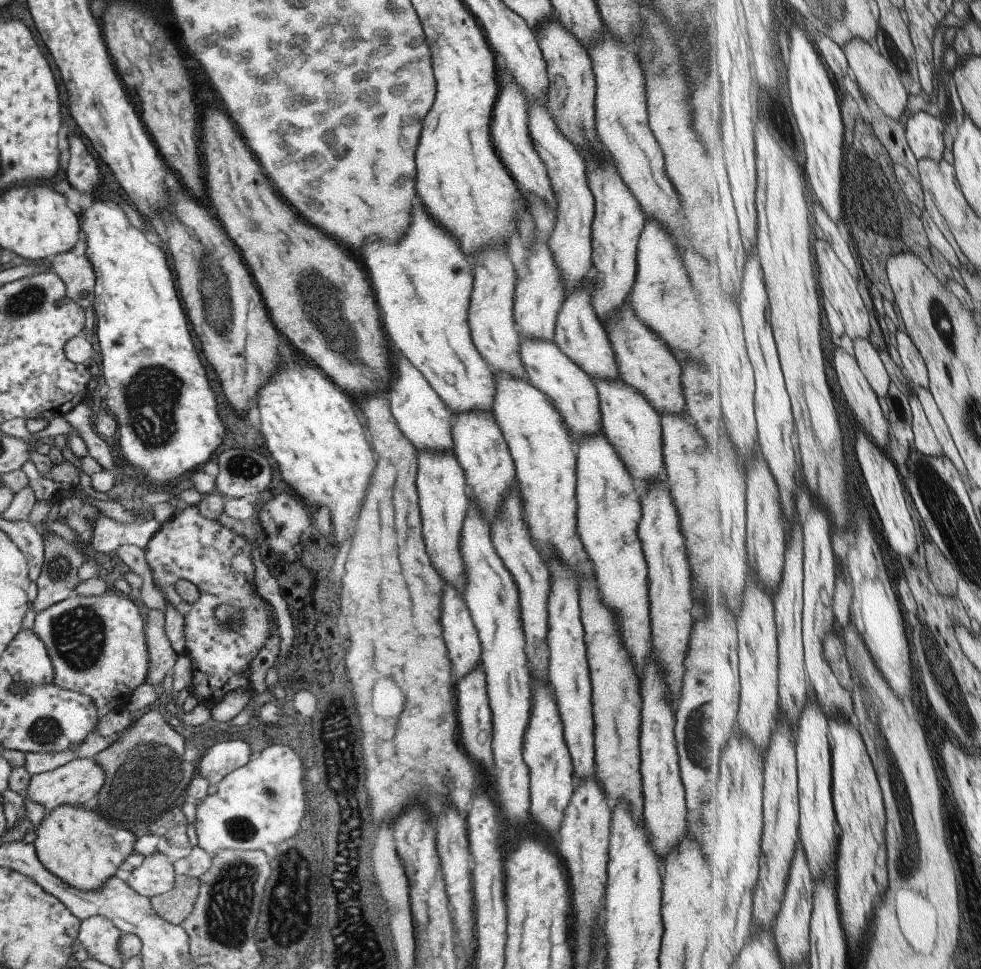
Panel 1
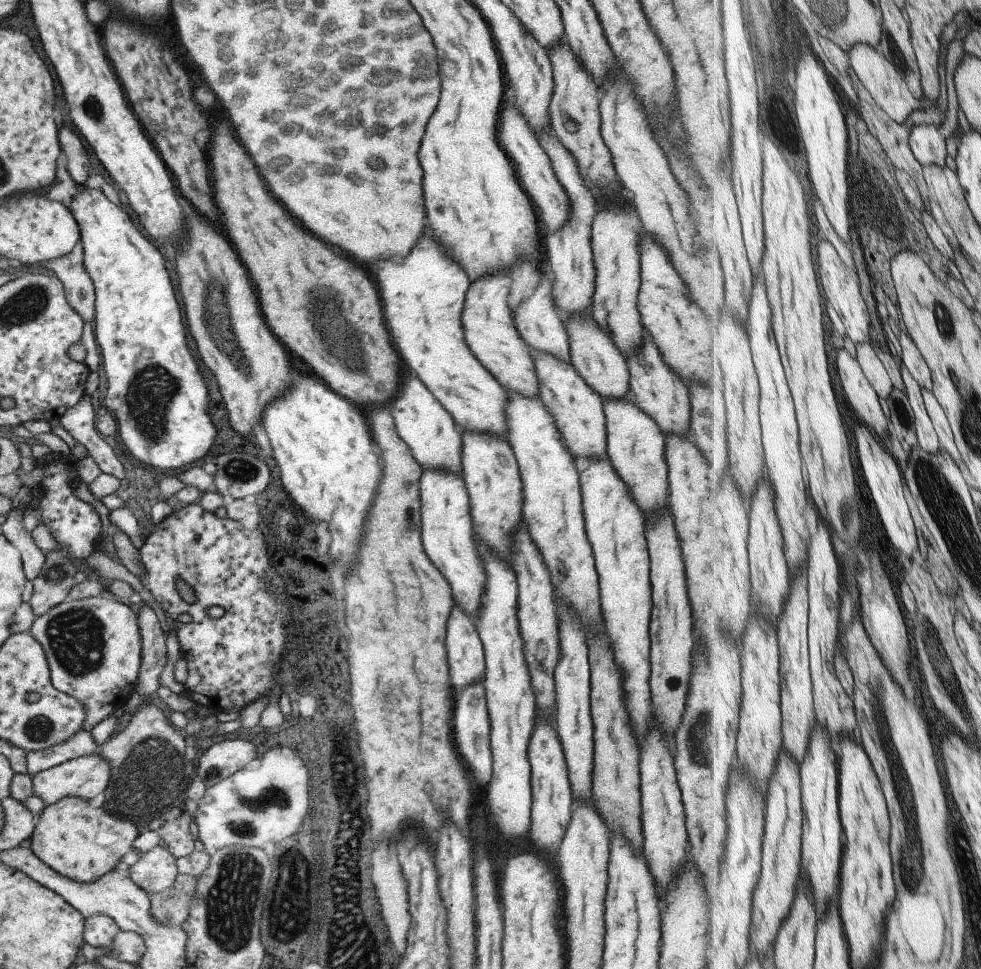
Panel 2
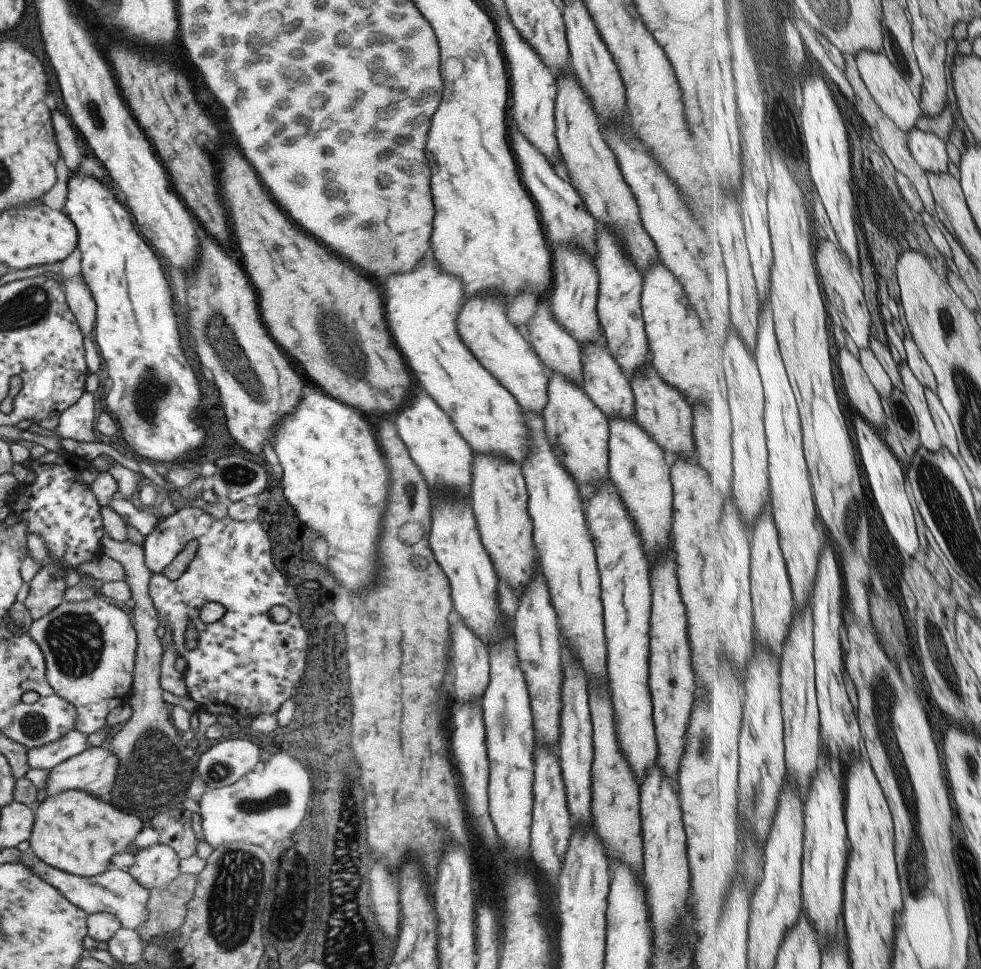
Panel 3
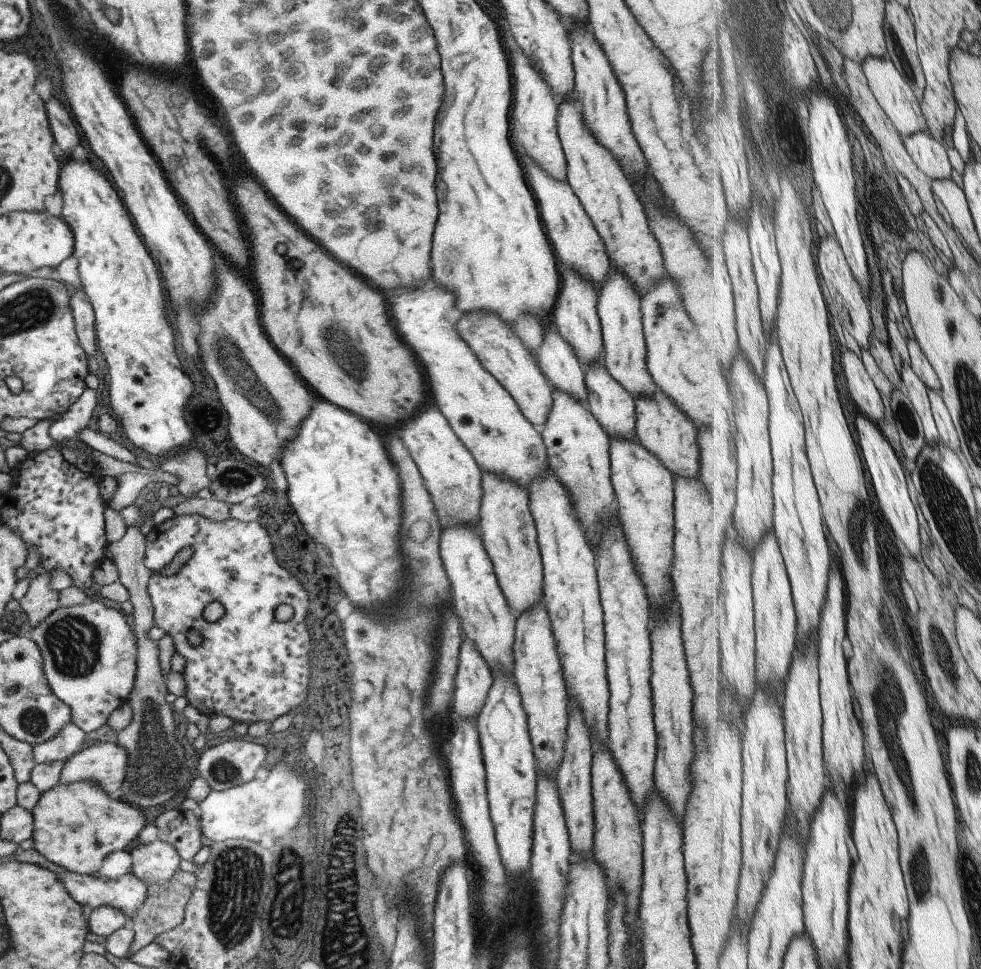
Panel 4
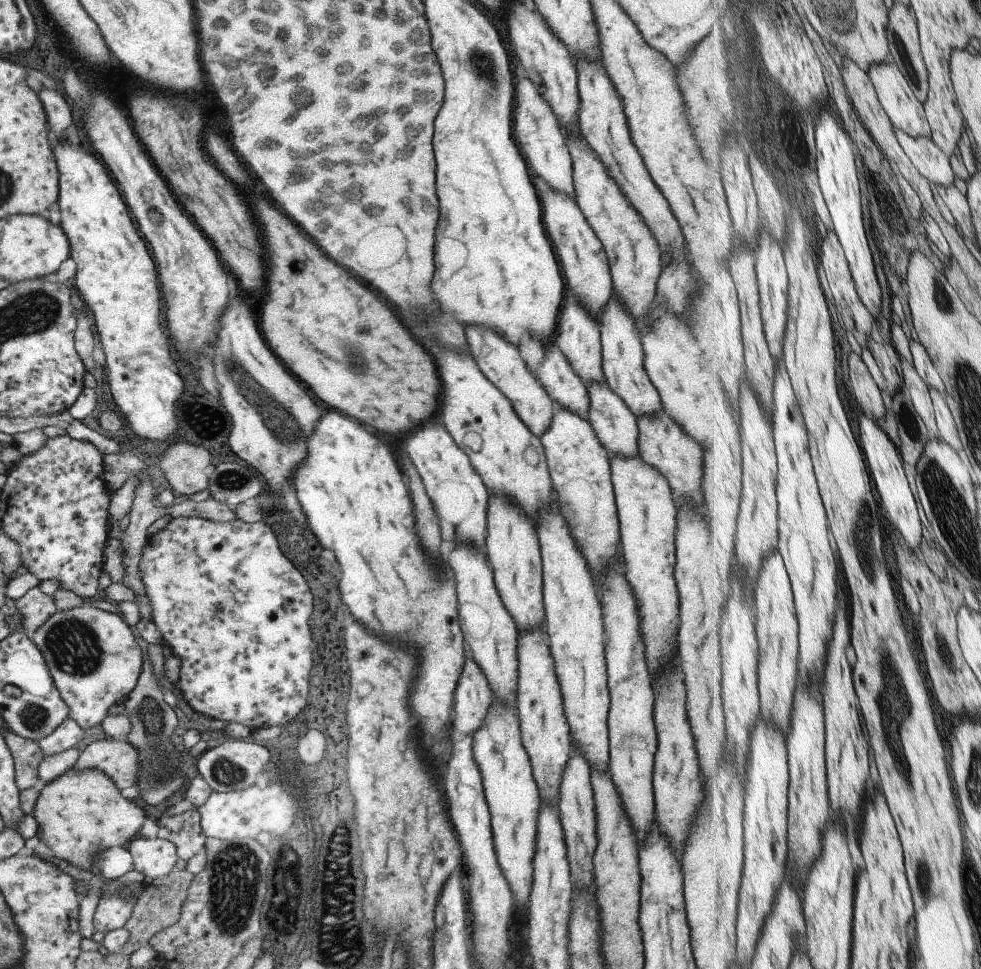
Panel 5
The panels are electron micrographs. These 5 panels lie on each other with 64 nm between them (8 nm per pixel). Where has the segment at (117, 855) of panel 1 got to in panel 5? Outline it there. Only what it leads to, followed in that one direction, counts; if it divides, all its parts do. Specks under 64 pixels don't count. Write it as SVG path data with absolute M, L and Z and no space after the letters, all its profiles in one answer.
M97 769L69 770L44 784L38 792L33 809L33 816L38 826L36 835L40 839L42 850L50 856L90 870L90 864L97 859L101 851L127 844L133 836L139 833L145 814L141 804L124 798L119 791L117 785L110 781L106 774Z

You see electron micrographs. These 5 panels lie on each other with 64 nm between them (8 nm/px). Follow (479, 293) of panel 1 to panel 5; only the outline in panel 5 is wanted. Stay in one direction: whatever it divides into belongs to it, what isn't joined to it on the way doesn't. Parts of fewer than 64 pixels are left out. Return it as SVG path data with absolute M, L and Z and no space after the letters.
M474 326L465 327L465 336L469 344L469 352L477 364L477 368L492 385L509 401L515 411L515 416L539 438L545 429L550 425L553 416L554 402L545 392L545 389L538 383L535 376L525 368L521 356L516 346L509 344L505 339L501 340L495 336L491 329L475 328Z

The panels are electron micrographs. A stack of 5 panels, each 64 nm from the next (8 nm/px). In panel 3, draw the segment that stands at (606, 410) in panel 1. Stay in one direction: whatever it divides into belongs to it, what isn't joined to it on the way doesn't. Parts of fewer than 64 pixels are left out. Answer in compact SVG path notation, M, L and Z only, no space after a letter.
M614 417L608 420L608 480L616 487L617 494L636 533L641 536L643 552L649 564L669 544L671 528L671 484L669 466L648 433L631 417Z

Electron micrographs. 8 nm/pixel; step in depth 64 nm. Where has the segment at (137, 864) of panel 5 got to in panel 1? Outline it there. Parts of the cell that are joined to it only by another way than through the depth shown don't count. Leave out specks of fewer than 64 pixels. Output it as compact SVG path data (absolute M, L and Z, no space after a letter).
M162 852L144 856L141 864L128 872L125 882L140 895L154 897L170 891L174 885L173 860Z

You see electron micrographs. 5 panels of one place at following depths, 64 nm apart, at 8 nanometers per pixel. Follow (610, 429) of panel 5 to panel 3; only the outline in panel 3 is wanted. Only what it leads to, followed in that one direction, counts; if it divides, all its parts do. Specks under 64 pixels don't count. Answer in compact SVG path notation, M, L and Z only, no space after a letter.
M603 342L601 348L597 344L579 345L582 358L582 390L603 413L603 416L611 421L614 417L631 417L634 414L634 400L630 384L621 374L617 362L607 352Z

